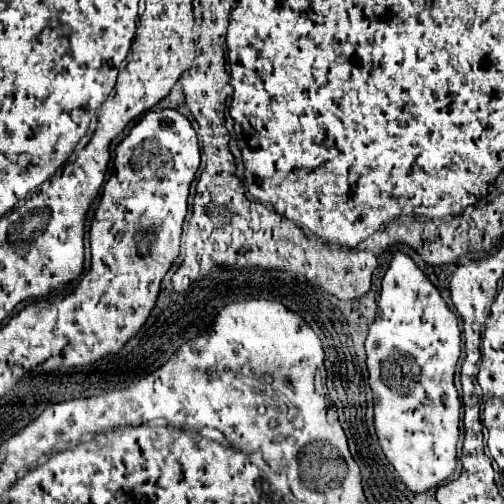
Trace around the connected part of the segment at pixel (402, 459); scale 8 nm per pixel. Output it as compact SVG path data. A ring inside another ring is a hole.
M396 252L390 268L382 278L378 314L366 338L366 364L368 382L374 392L374 426L378 442L388 462L396 468L398 476L412 492L424 492L430 486L438 486L456 470L460 398L454 386L454 372L462 352L460 340L462 332L458 328L458 318L446 306L438 288L428 280L428 276L414 264L410 256Z

